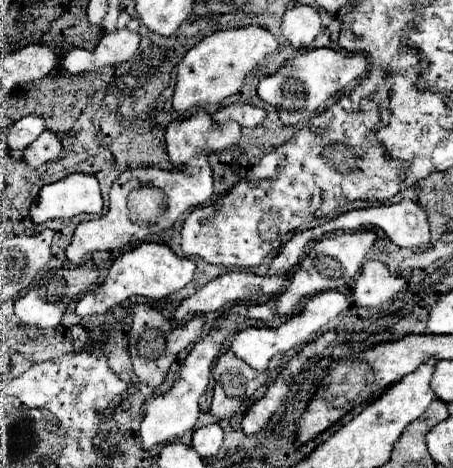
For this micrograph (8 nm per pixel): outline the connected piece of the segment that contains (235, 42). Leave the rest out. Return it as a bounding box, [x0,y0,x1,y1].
[174,25,278,111]

